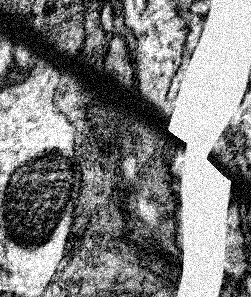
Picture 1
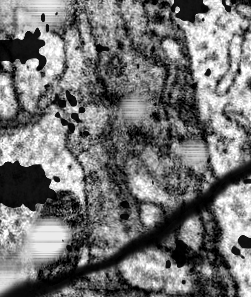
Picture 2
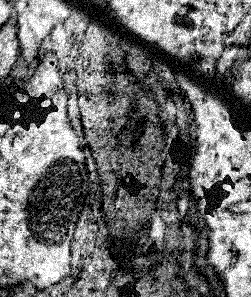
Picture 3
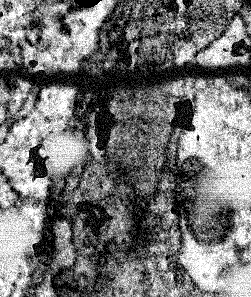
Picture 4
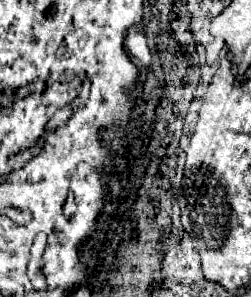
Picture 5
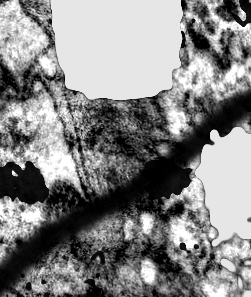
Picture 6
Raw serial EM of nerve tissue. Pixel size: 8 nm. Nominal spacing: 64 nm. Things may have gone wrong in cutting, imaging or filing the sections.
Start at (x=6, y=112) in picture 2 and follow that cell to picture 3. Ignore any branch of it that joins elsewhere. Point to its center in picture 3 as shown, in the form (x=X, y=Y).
(x=3, y=57)

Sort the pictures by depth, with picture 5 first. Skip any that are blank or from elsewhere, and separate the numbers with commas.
5, 6, 3, 4, 1, 2

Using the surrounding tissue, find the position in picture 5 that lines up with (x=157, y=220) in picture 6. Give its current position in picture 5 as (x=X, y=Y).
(x=74, y=244)

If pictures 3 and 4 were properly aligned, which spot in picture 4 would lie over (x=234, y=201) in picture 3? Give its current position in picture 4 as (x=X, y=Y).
(x=29, y=195)

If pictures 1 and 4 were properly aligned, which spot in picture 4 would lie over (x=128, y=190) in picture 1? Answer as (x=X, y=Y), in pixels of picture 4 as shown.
(x=116, y=199)

